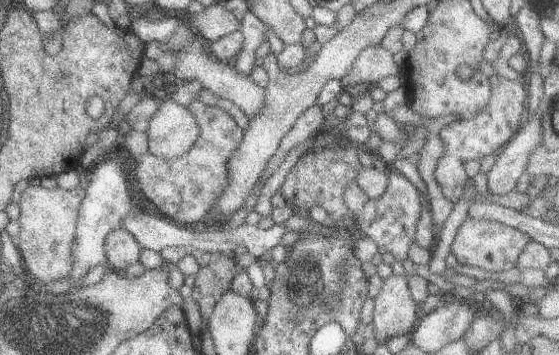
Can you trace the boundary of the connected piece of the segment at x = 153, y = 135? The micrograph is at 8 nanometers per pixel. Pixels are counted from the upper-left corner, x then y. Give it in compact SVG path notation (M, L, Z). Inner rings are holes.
M167 97L149 118L144 133L146 152L170 159L189 150L197 138L198 128L194 116Z

